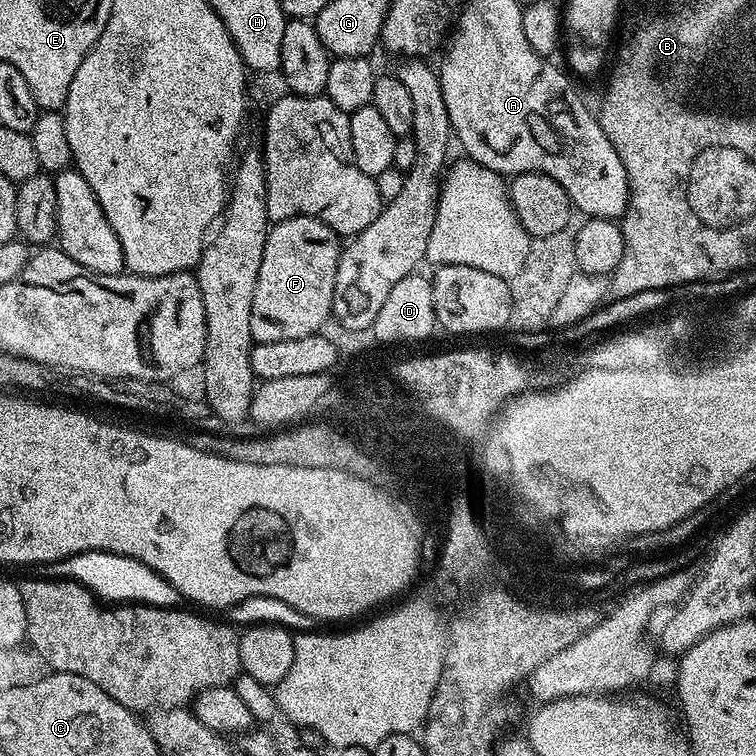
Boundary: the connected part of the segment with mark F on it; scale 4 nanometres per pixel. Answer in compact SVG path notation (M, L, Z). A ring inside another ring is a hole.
M295 216L275 221L269 227L266 250L262 250L262 266L258 266L258 282L254 286L254 306L250 306L250 330L255 343L287 342L289 338L317 335L332 316L334 282L342 251L341 237L326 222L313 216Z

